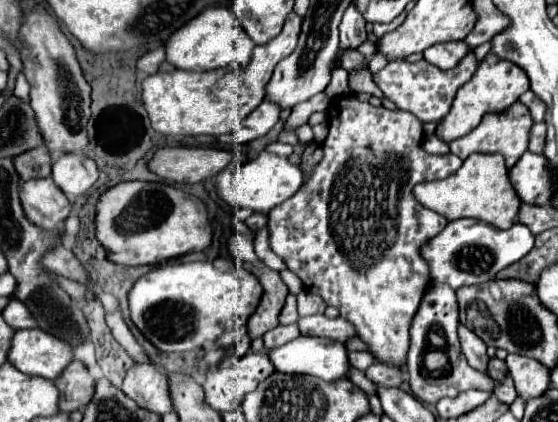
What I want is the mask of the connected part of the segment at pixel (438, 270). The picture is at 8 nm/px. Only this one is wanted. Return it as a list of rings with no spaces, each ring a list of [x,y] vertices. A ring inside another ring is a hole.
[[[463,218],[449,222],[443,232],[439,232],[421,248],[421,254],[429,264],[433,282],[443,282],[453,290],[459,290],[463,286],[475,286],[493,280],[499,270],[521,260],[533,248],[533,242],[535,236],[519,222],[509,230],[499,230],[483,222],[471,224],[469,218]]]

